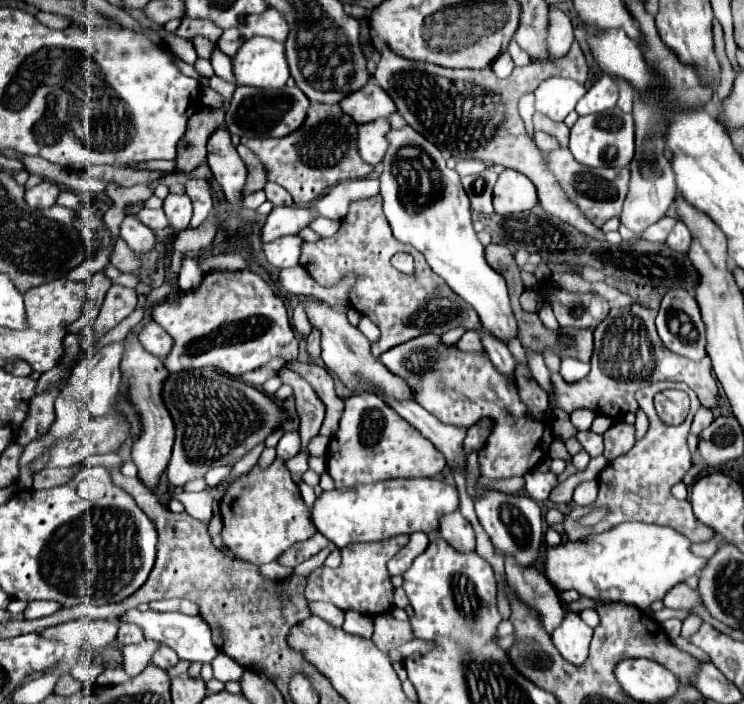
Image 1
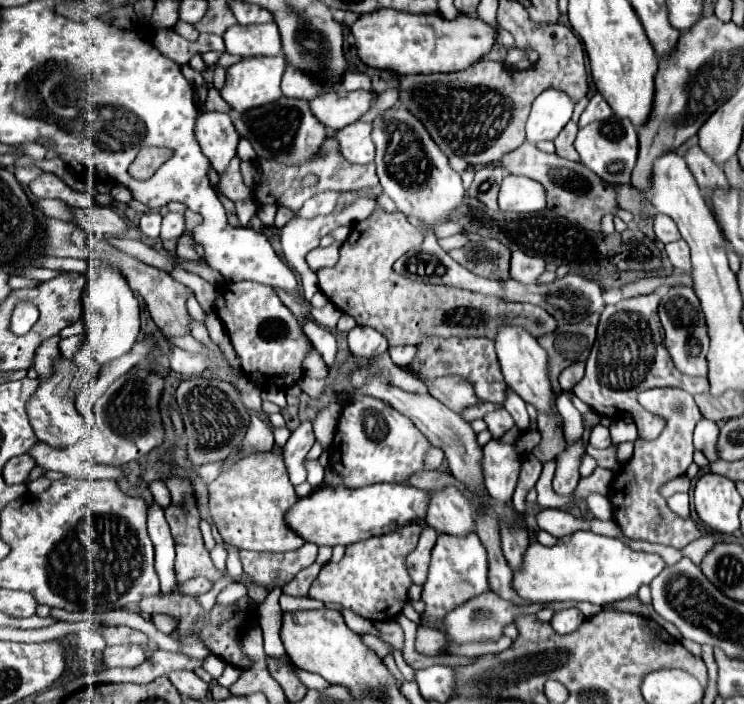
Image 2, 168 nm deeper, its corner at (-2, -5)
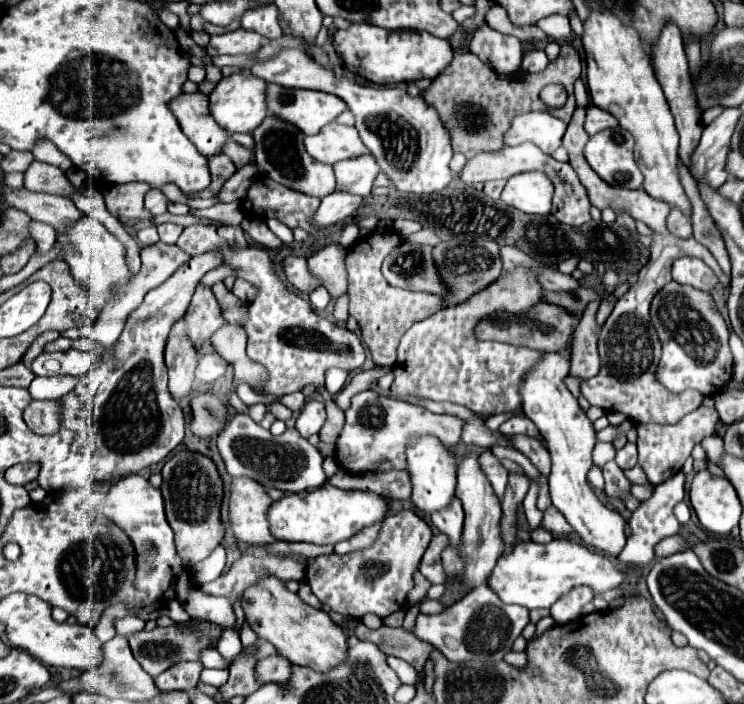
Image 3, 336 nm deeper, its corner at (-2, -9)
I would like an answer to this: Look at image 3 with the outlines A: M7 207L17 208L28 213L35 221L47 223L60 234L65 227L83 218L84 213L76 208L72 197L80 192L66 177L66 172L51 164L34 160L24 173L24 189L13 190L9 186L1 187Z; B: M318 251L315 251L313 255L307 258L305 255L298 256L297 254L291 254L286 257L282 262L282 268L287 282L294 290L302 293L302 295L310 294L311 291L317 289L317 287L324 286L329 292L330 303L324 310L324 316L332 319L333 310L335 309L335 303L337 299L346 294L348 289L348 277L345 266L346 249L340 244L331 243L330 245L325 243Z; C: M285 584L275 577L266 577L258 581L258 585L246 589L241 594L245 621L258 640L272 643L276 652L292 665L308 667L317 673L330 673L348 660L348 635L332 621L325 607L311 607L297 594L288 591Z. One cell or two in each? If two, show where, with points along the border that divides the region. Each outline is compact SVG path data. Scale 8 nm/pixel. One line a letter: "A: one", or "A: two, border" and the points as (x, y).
A: two, border (24, 189), (27, 188), (34, 192), (60, 194), (71, 198)
B: two, border (307, 258), (308, 268), (321, 281), (322, 285)
C: one

